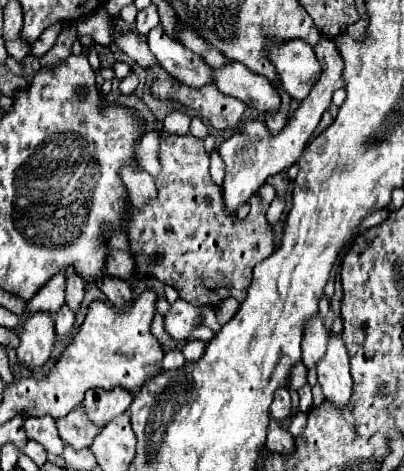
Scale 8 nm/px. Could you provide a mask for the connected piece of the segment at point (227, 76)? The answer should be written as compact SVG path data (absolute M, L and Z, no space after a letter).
M231 62L223 68L213 68L213 82L223 94L235 96L259 112L279 108L277 88L271 86L267 78L253 74L239 62Z

